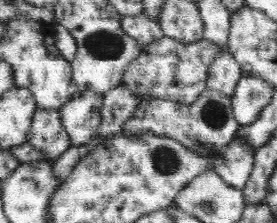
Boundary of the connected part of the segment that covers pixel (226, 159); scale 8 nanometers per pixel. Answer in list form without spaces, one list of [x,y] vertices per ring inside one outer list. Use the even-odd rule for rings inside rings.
[[[236,135],[232,142],[216,152],[213,160],[215,173],[227,185],[243,190],[256,163],[256,150],[244,145],[244,142]]]

